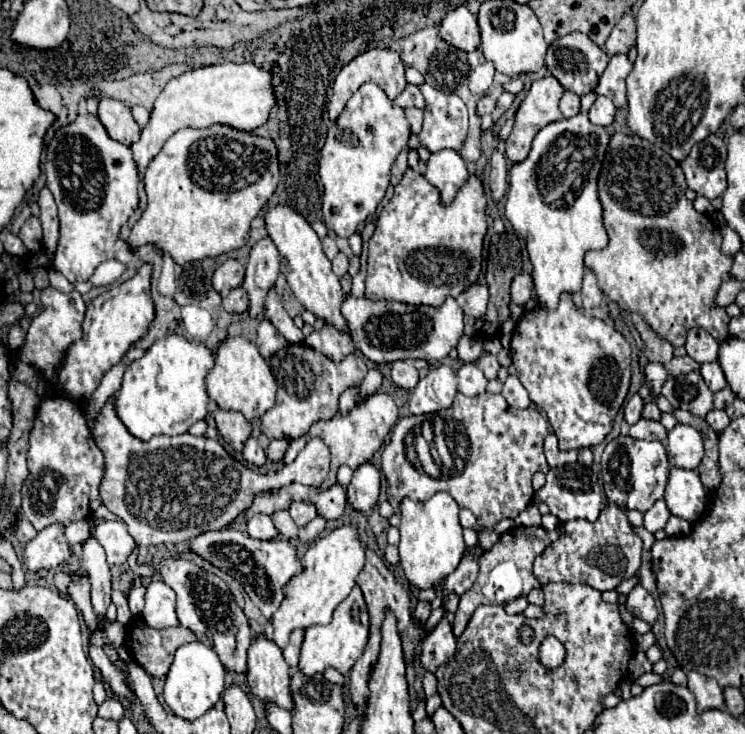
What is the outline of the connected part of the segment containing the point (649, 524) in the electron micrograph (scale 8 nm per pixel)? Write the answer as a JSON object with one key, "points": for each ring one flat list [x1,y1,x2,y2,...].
{"points":[[658,500,658,502,644,514,644,528,654,534,654,532,658,532,658,530,662,530,662,528,666,526,668,518,670,518,670,510,668,510,666,502,664,502,664,500]]}

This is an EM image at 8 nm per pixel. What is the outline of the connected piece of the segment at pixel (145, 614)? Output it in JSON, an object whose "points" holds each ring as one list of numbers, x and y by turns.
{"points":[[154,580,146,586,144,600,146,604,142,610,142,618,146,620,146,624,150,624,150,628,162,630,162,628,178,626,178,618,174,612,176,594,172,588,168,588,160,580]]}

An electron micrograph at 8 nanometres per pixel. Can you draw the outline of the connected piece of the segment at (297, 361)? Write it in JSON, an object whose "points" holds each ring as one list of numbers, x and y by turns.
{"points":[[288,344,278,350,270,356,270,368,278,382,278,396,276,404,262,416,262,432,268,438,286,438,288,442,304,436,314,422,332,418,338,412,340,394,350,386,358,386,366,376,362,356,348,354,336,364,306,344]]}

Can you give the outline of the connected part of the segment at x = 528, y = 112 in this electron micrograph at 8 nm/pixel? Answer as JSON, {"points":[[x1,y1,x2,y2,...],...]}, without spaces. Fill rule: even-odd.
{"points":[[544,76,530,86,524,102,520,104,516,112,512,134,504,142,506,158,512,164,526,160,530,152,530,144,540,128,562,118,560,108,558,108,562,94,564,94,564,88,554,76]]}

